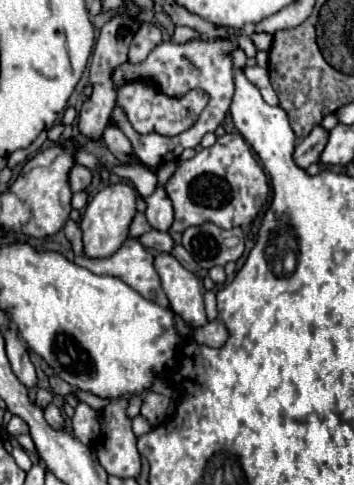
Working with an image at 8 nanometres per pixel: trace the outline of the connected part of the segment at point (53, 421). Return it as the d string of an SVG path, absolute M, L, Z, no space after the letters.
M48 404L44 408L44 418L52 428L62 428L64 426L64 416L56 404Z

